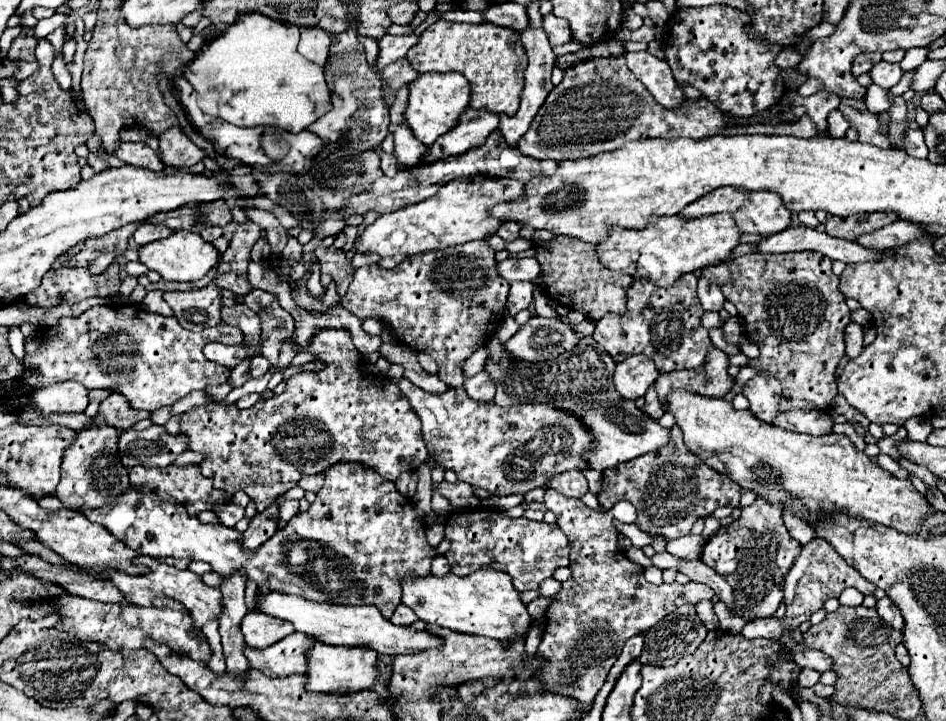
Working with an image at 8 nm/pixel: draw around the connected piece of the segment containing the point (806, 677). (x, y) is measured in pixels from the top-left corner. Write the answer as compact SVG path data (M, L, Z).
M803 669L799 675L799 687L813 687L819 681L819 673L813 669Z

